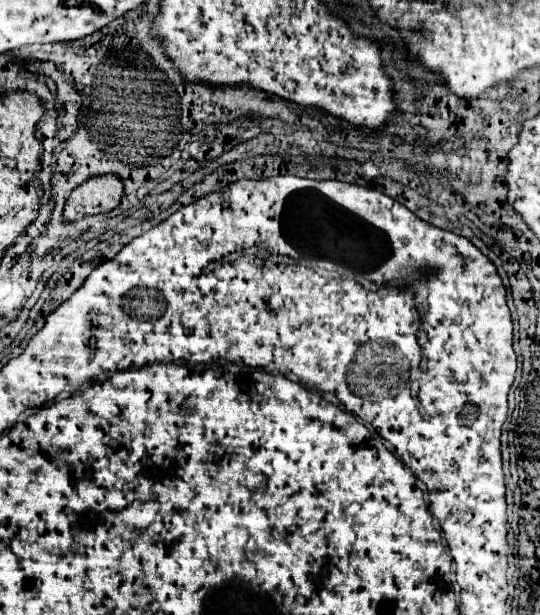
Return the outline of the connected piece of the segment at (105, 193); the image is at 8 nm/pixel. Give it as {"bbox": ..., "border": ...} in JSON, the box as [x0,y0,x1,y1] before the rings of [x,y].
{"bbox":[64,175,124,221],"border":[[[96,175],[78,185],[66,201],[64,221],[76,221],[84,215],[96,215],[112,211],[120,205],[124,195],[124,183],[118,175]]]}

